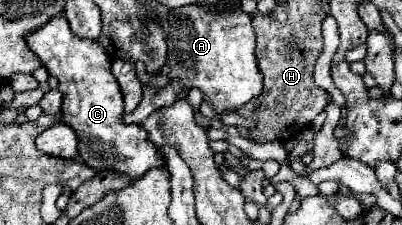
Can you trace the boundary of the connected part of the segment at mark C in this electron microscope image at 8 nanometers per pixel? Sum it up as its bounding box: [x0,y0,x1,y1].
[27,16,165,182]

